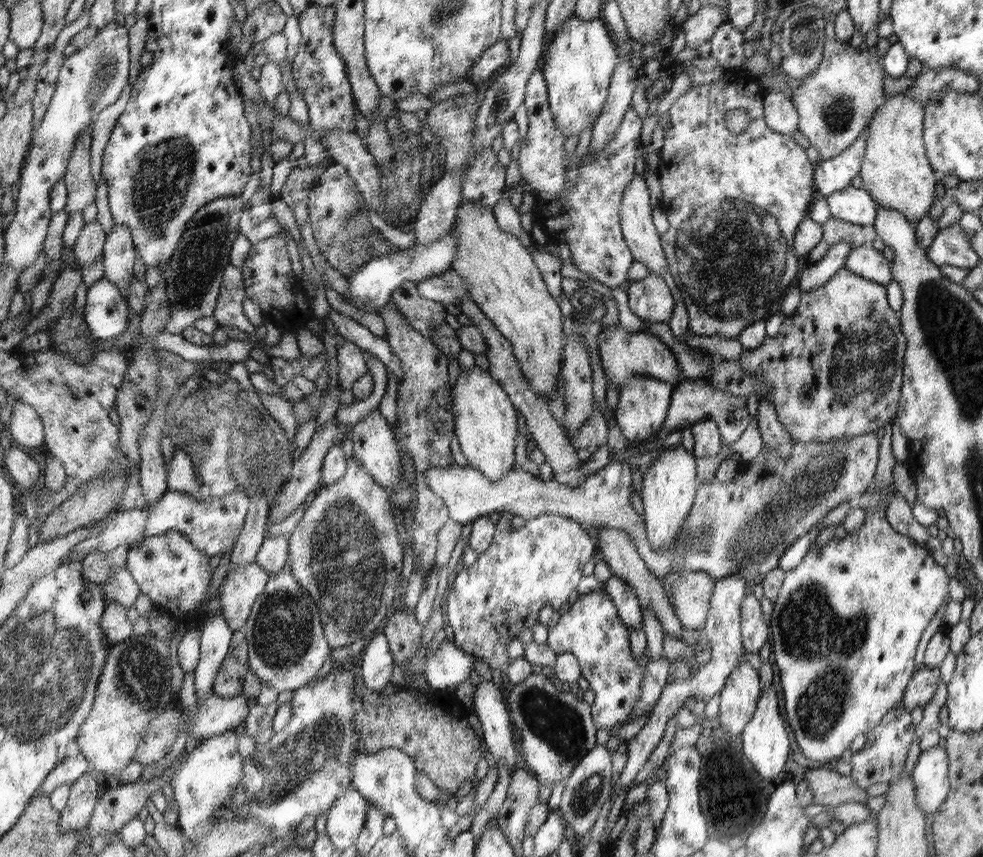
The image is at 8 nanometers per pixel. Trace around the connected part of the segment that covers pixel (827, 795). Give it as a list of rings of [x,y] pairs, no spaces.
[[[808,766],[804,780],[814,794],[814,804],[838,805],[850,801],[865,803],[866,789],[860,788],[851,776],[840,775],[829,766]]]

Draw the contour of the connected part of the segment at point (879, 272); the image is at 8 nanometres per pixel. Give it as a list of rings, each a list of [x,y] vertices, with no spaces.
[[[870,244],[852,248],[844,262],[844,267],[858,276],[862,275],[884,286],[892,281],[890,261],[884,257],[882,251],[874,249]]]

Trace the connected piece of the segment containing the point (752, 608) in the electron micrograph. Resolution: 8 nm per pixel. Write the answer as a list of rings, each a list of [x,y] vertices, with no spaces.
[[[747,593],[741,604],[741,636],[748,652],[759,652],[763,644],[770,640],[770,624],[762,614],[760,601],[752,593]]]

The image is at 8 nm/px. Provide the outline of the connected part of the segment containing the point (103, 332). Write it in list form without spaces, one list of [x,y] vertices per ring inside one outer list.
[[[102,278],[88,288],[82,314],[94,337],[120,338],[128,330],[128,312],[129,301],[124,299],[116,283]]]

